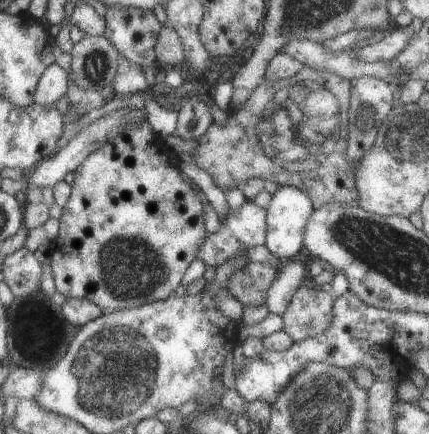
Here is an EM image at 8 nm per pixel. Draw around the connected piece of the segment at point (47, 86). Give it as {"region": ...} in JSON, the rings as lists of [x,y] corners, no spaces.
{"region":[[[52,62],[40,75],[33,95],[33,103],[53,106],[53,103],[65,95],[67,85],[66,71]]]}

